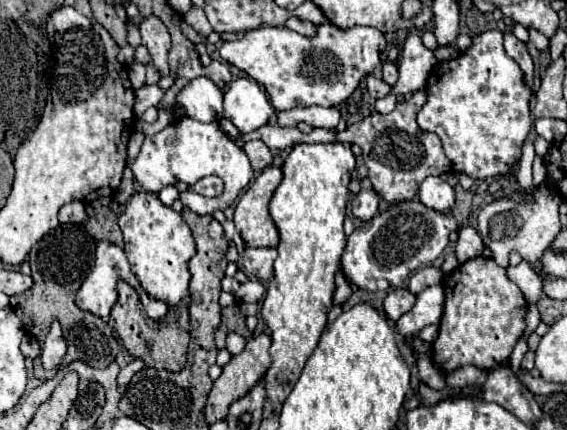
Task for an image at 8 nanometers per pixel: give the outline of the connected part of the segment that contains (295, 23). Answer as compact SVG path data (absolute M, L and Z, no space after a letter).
M289 17L287 19L287 29L293 29L293 31L297 31L301 35L315 35L315 25L307 23L307 21L299 19L299 17Z

